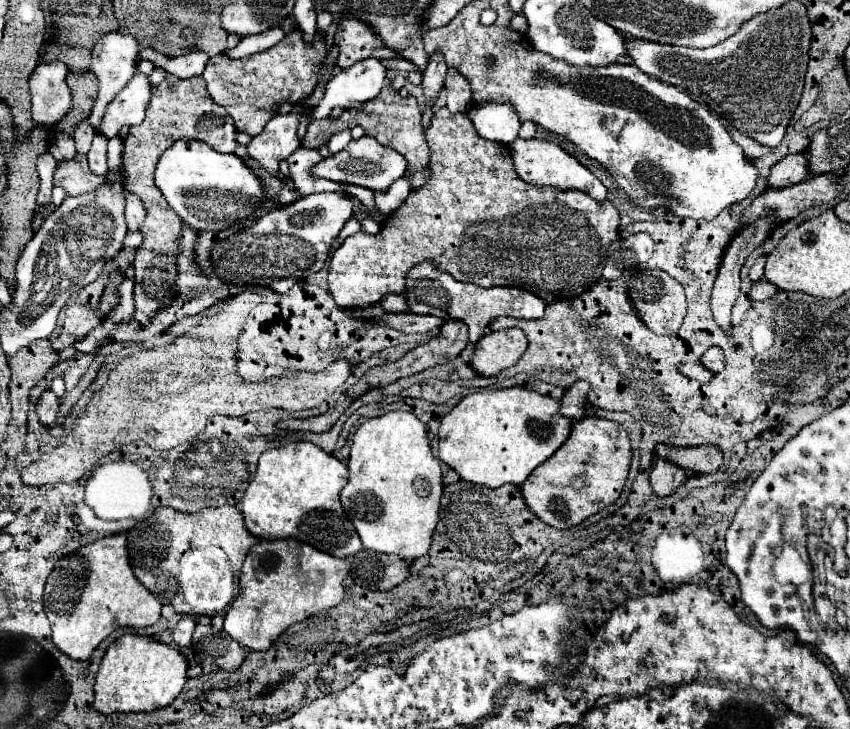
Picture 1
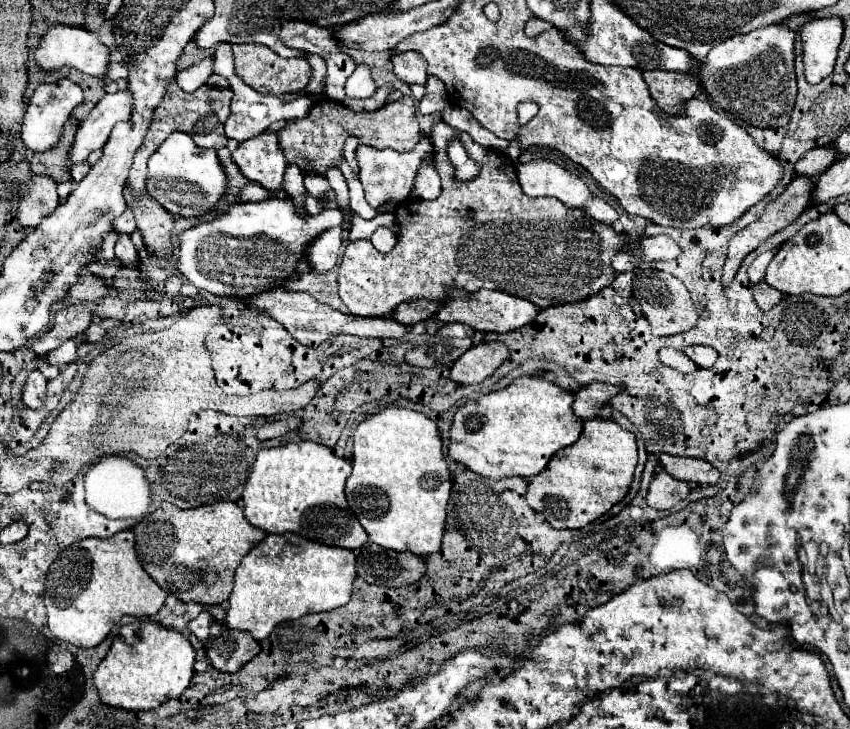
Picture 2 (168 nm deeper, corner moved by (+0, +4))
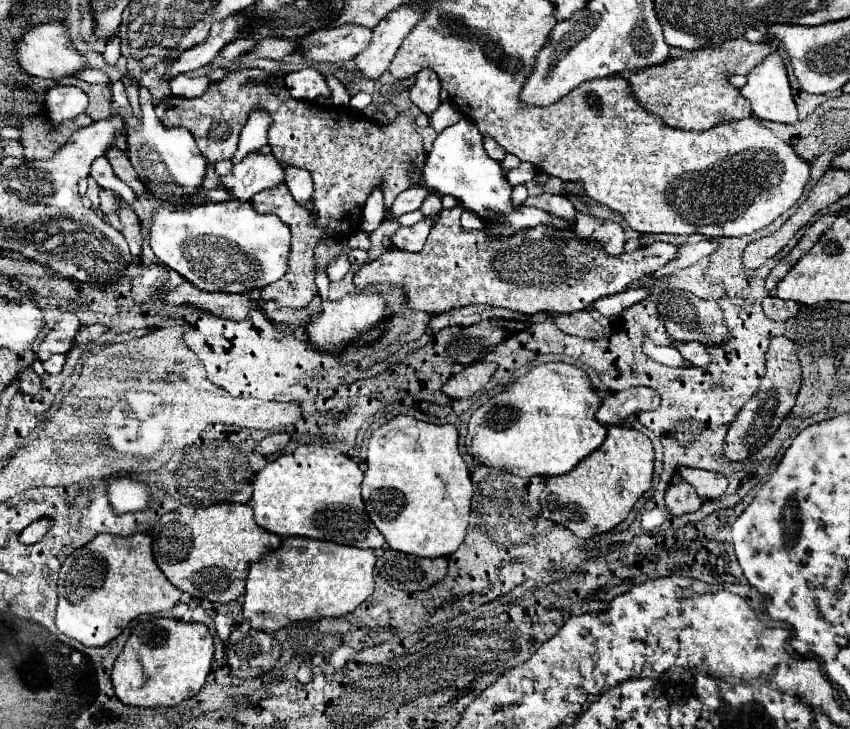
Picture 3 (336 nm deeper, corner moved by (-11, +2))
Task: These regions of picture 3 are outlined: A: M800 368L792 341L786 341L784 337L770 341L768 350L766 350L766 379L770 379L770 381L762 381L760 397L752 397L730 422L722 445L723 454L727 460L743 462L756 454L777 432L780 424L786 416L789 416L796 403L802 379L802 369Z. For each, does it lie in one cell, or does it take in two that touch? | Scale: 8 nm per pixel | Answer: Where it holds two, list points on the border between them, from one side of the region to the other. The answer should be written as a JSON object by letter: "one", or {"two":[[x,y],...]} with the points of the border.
{"A":"one"}

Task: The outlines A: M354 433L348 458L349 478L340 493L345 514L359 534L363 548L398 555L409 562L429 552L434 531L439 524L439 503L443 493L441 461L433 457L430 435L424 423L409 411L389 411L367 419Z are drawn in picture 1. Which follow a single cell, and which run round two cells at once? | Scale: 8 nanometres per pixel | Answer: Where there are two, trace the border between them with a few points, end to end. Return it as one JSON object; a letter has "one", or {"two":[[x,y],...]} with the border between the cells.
{"A":"one"}

